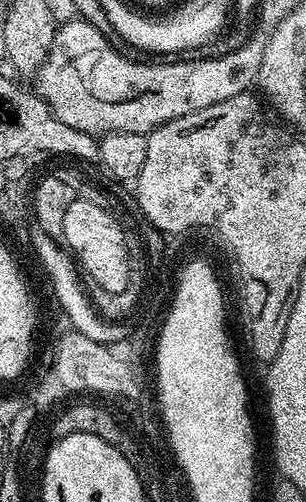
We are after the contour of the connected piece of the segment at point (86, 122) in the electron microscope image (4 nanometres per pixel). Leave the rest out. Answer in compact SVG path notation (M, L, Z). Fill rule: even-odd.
M75 16L70 21L61 23L55 29L54 39L52 40L52 48L48 52L48 56L44 60L44 64L38 70L36 77L33 79L33 89L37 95L47 103L51 114L68 124L69 127L78 129L80 132L88 133L93 136L101 136L111 134L111 132L136 132L137 134L148 135L156 128L160 128L164 124L168 124L172 120L176 120L180 116L188 116L197 110L208 108L212 104L220 104L220 100L232 100L232 96L247 93L255 85L258 77L258 69L260 68L260 60L264 56L264 48L266 47L267 35L254 34L239 50L234 50L231 54L226 54L223 58L198 58L195 62L176 62L180 60L150 60L154 62L133 62L130 58L125 58L118 50L110 47L109 37L105 33L98 31L82 17Z

